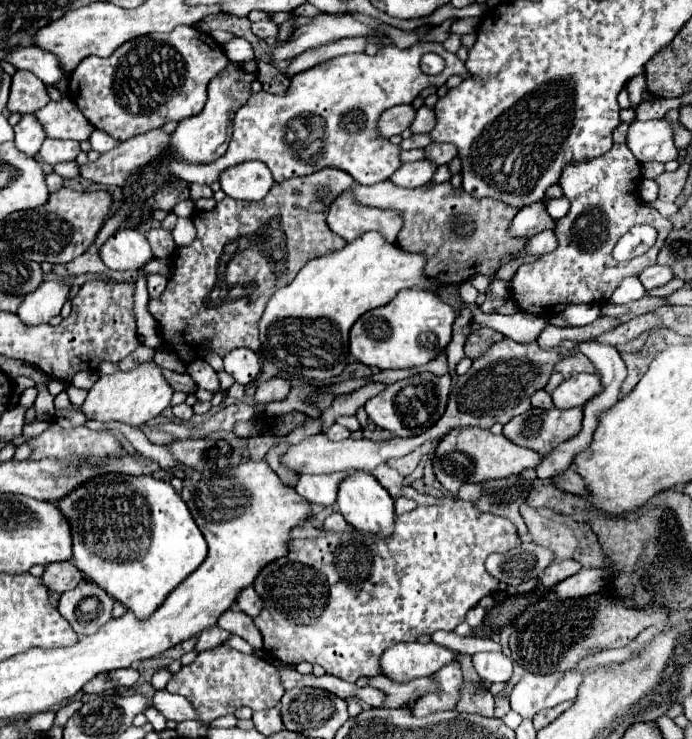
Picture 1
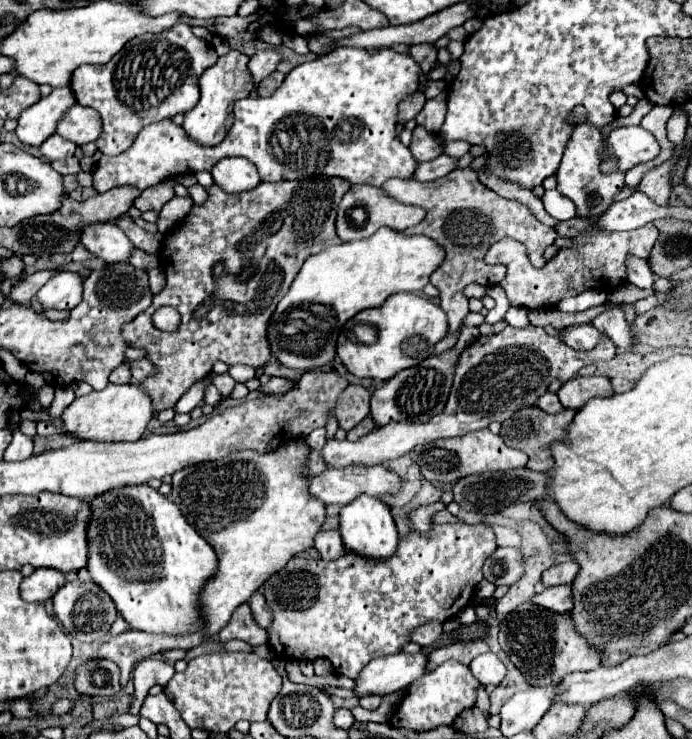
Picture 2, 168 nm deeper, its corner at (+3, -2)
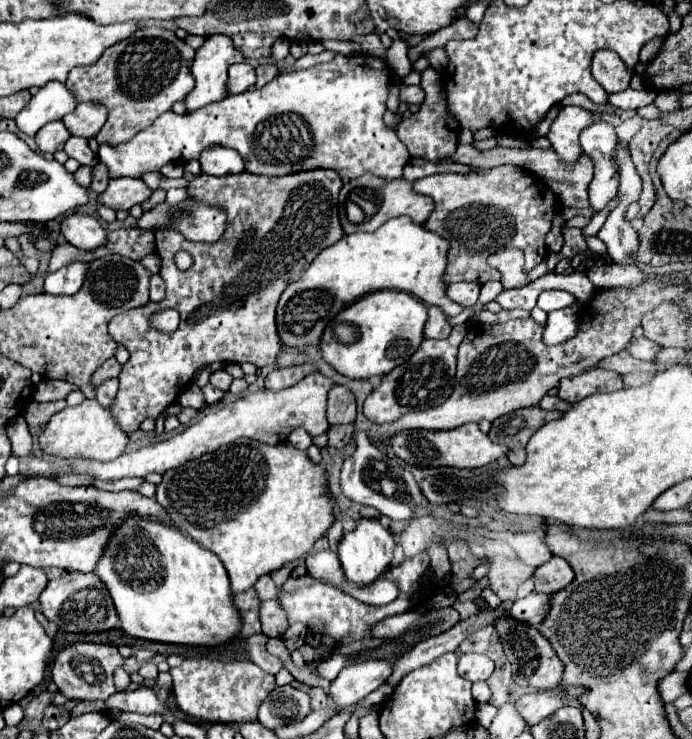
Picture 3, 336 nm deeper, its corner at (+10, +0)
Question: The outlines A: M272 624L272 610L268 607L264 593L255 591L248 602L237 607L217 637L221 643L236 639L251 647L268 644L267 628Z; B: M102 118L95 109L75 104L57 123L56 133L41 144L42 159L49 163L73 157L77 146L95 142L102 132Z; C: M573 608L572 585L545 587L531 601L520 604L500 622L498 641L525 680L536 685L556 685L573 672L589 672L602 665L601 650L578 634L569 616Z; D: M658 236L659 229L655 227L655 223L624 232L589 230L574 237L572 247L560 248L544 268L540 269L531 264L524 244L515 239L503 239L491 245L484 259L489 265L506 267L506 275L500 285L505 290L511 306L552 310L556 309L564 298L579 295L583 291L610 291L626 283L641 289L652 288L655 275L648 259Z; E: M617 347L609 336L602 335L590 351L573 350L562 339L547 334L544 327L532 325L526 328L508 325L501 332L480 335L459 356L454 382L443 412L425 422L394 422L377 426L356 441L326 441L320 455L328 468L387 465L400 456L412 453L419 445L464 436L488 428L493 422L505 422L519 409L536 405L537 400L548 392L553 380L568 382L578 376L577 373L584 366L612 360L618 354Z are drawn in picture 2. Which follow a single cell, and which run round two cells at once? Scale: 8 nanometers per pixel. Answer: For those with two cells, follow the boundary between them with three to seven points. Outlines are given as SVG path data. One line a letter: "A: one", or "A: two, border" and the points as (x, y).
A: two, border (248, 602), (254, 620), (266, 629)
B: two, border (56, 133), (58, 132), (64, 138), (77, 145)
C: two, border (531, 601), (551, 611), (568, 613)
D: two, border (647, 259), (637, 258), (631, 254), (625, 259), (626, 280), (628, 282)
E: one

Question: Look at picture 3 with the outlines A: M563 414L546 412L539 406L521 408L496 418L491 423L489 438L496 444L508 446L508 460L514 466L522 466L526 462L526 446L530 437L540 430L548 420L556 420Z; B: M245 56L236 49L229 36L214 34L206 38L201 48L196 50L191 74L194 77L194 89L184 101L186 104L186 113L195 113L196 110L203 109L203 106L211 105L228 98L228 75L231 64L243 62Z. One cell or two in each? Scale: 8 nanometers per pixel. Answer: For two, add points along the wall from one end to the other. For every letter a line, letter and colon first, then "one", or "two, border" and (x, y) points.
A: one
B: one

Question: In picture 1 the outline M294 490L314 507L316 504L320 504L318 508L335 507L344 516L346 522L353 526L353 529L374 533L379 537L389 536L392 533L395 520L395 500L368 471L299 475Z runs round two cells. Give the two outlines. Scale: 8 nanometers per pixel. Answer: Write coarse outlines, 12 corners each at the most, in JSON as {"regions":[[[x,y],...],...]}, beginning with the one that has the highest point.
{"regions":[[[349,471],[334,507],[353,529],[392,533],[394,503],[370,472]],[[347,473],[299,475],[294,490],[318,508],[334,507]]]}

